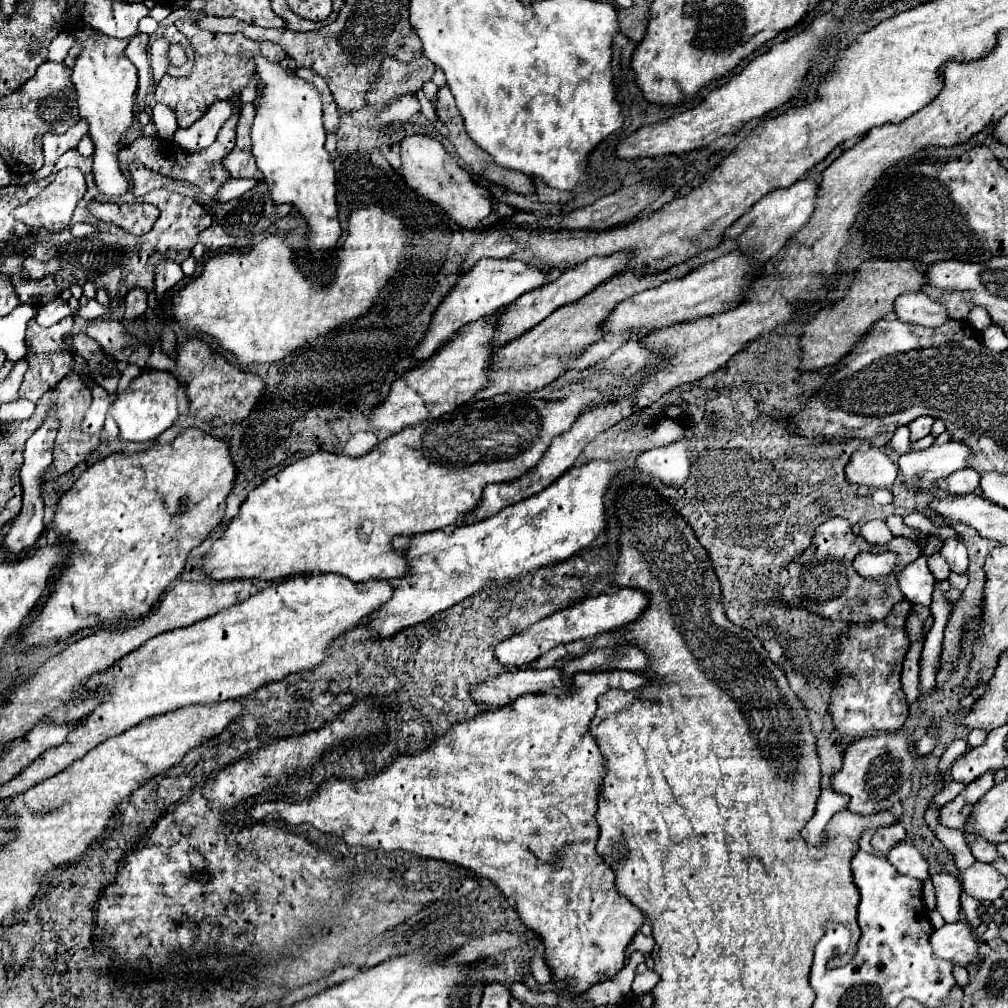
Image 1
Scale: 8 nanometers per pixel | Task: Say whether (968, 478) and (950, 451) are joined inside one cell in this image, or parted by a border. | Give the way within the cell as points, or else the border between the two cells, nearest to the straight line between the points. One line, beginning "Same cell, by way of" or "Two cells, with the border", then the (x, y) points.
Two cells, with the border (940, 489), (938, 487), (938, 482), (940, 479), (948, 477), (948, 475), (951, 475), (956, 471), (960, 471), (960, 469), (965, 469), (968, 467)

